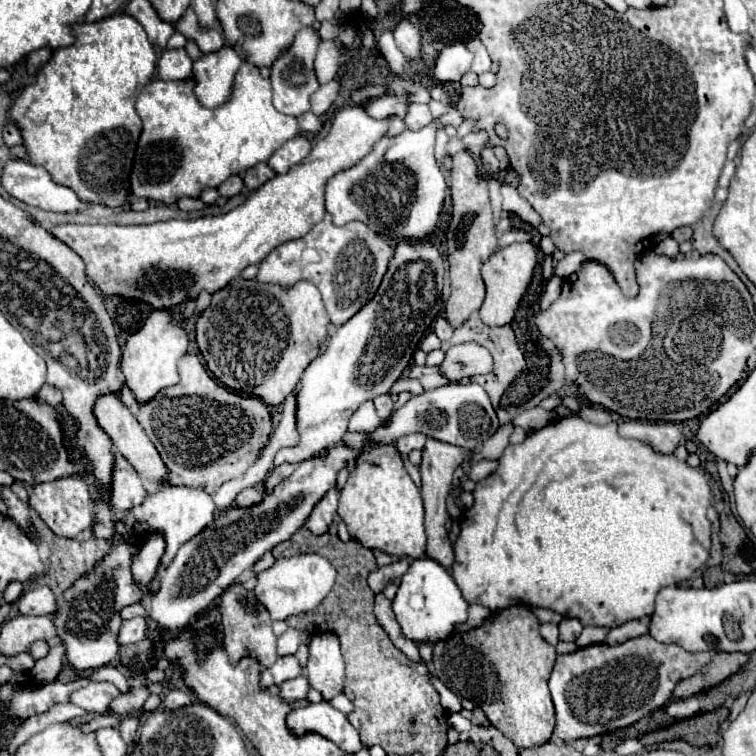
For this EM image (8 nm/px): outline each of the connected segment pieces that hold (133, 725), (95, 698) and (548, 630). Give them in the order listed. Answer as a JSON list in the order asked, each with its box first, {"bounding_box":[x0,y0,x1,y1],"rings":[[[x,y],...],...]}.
[{"bounding_box":[118,715,140,745],"rings":[[[128,715],[128,717],[122,717],[122,723],[118,725],[118,731],[122,735],[122,739],[130,745],[132,739],[134,739],[134,733],[138,731],[138,725],[140,725],[140,719],[136,715]]]},{"bounding_box":[70,683,120,713],"rings":[[[88,683],[86,687],[82,687],[70,695],[70,703],[78,705],[86,711],[92,711],[92,713],[106,713],[108,703],[118,695],[120,695],[120,691],[112,683]]]},{"bounding_box":[540,623,558,645],"rings":[[[544,623],[544,625],[540,627],[540,633],[542,633],[542,637],[544,637],[550,645],[556,645],[556,643],[558,643],[558,627],[556,627],[556,625]]]}]

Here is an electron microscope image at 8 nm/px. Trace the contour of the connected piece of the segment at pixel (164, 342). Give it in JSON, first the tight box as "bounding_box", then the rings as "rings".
{"bounding_box":[122,309,188,403],"rings":[[[154,309],[144,321],[144,325],[126,341],[126,347],[122,351],[122,373],[126,377],[126,385],[136,395],[138,403],[146,403],[160,389],[178,383],[176,361],[188,349],[188,333],[174,315],[176,311],[172,309]]]}

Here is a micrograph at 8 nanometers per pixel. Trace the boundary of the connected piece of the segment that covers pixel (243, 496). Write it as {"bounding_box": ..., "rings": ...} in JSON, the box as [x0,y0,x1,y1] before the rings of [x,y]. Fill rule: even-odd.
{"bounding_box":[236,489,262,507],"rings":[[[244,489],[238,497],[236,497],[236,505],[238,507],[252,507],[252,505],[256,505],[256,503],[260,503],[262,501],[262,493],[258,491],[258,489]]]}

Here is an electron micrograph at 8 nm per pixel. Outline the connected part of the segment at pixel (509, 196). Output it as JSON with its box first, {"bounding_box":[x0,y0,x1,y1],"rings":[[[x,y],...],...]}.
{"bounding_box":[500,185,542,227],"rings":[[[502,185],[500,191],[502,191],[502,197],[504,197],[504,201],[502,201],[502,209],[504,209],[504,211],[516,213],[522,221],[530,223],[532,227],[538,227],[538,225],[542,223],[540,215],[532,209],[532,205],[530,205],[526,199],[522,199],[522,197],[518,195],[518,191],[516,191],[512,185]]]}

